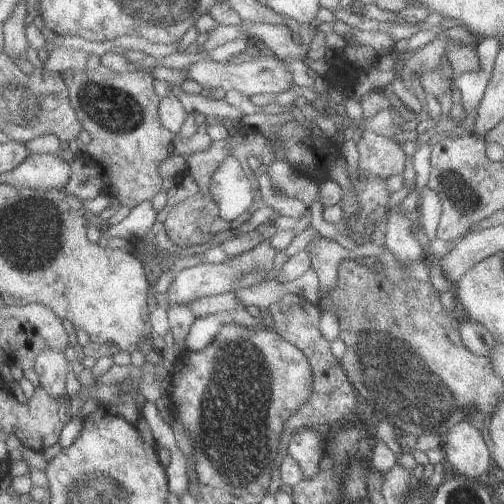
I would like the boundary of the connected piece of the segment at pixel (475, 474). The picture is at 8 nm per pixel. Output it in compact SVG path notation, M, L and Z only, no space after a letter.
M466 420L448 430L442 438L441 448L452 470L468 478L486 480L494 466L480 429Z

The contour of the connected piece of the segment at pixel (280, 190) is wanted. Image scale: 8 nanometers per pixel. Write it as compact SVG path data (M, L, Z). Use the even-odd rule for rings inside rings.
M267 159L267 161L270 166L267 173L275 193L302 200L309 208L318 197L319 181L310 180L299 174L286 160Z

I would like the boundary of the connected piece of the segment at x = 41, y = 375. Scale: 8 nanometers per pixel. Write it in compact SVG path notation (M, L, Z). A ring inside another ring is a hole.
M42 350L33 362L33 370L41 385L52 398L67 399L66 375L72 368L63 352Z

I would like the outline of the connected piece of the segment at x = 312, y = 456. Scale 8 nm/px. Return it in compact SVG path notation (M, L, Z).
M300 428L287 447L287 455L300 466L305 478L312 478L320 469L320 464L325 458L322 436L314 430Z

